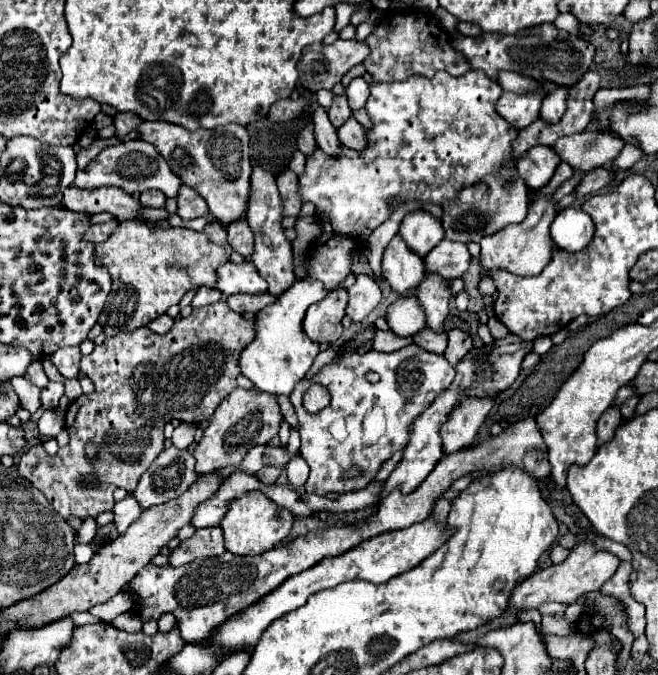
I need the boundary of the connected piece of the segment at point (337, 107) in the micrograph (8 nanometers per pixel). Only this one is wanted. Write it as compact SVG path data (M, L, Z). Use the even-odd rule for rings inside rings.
M345 94L335 96L335 100L333 100L331 108L327 110L327 114L329 114L329 120L331 120L331 124L333 124L335 128L341 126L341 122L349 120L349 118L353 116L353 112L351 112L351 108L349 108L349 104L347 104L347 96L345 96Z

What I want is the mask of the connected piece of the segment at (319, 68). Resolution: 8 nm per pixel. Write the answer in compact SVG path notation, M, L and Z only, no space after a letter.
M335 40L333 44L309 44L299 60L301 84L317 92L321 88L331 90L341 82L345 72L369 56L369 46L357 40Z

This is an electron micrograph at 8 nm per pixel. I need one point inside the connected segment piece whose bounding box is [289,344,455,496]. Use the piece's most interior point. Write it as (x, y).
(365, 423)

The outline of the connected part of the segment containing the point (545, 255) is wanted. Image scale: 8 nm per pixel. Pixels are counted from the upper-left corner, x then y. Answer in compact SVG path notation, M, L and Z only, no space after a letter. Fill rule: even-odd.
M531 192L531 202L529 202L529 216L521 224L507 226L505 230L483 238L481 244L481 276L491 276L495 270L507 270L515 276L537 276L541 270L551 262L551 250L555 248L549 226L555 218L555 204L551 202L551 196L535 198L537 192Z

